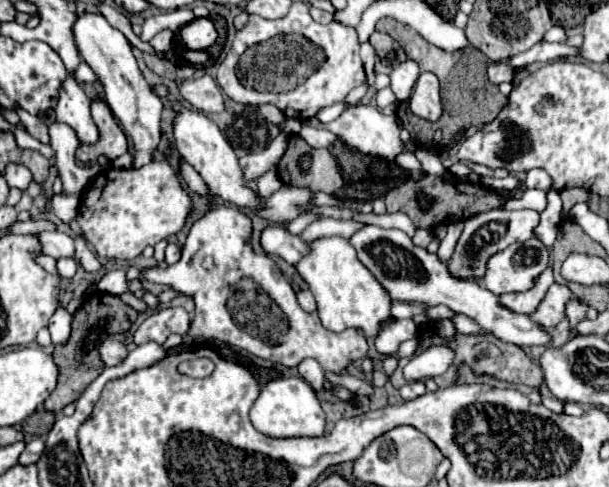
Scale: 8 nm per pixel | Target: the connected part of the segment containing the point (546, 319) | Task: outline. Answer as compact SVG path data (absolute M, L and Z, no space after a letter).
M553 283L545 295L545 299L541 301L539 309L535 309L535 313L531 313L531 321L535 321L541 327L555 327L563 315L565 315L565 305L571 299L571 291L565 285Z

